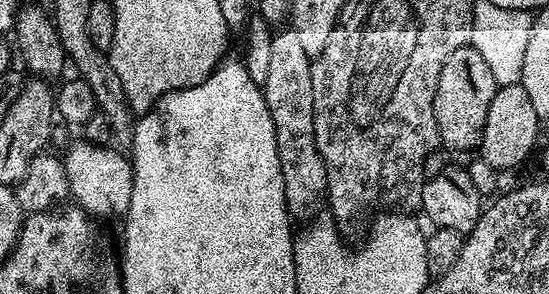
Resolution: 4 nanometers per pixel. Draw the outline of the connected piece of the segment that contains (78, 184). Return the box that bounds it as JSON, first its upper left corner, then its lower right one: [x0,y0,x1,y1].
[62,141,134,220]

